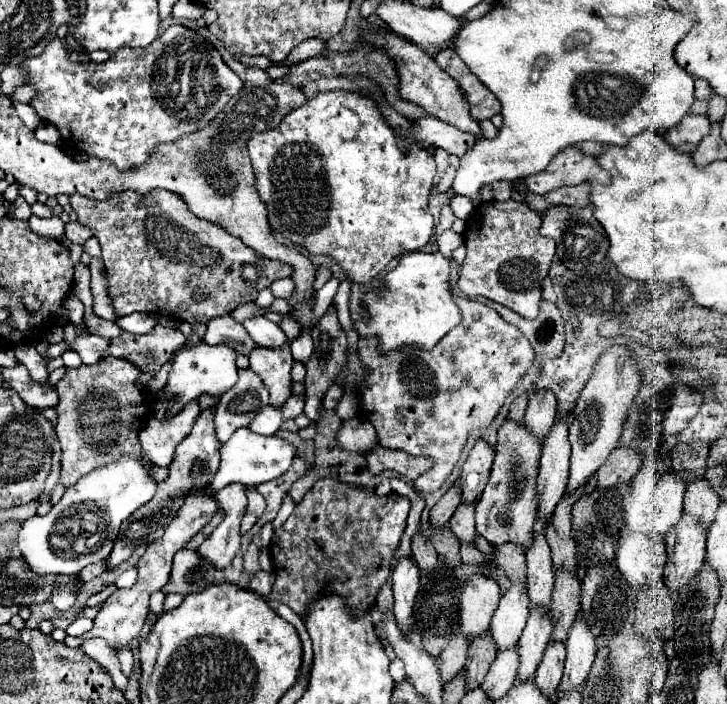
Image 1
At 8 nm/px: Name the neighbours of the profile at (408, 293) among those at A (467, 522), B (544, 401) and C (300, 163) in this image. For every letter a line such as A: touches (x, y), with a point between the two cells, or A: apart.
A: apart
B: apart
C: touches (408, 252)

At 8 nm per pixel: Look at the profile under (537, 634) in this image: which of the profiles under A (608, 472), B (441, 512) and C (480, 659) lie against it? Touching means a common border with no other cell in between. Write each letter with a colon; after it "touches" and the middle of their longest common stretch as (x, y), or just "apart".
A: apart
B: apart
C: apart

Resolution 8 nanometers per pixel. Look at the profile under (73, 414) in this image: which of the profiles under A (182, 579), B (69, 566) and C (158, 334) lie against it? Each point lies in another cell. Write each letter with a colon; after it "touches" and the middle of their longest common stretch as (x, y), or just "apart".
A: apart
B: touches (102, 466)
C: touches (127, 359)

